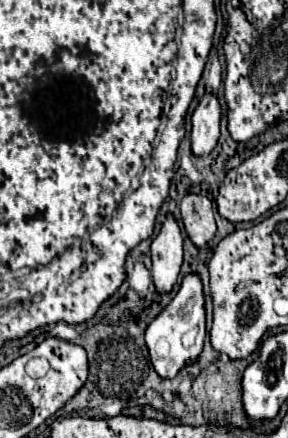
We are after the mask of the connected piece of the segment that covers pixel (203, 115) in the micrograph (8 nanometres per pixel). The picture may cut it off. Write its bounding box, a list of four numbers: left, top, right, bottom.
[191,96,221,156]

